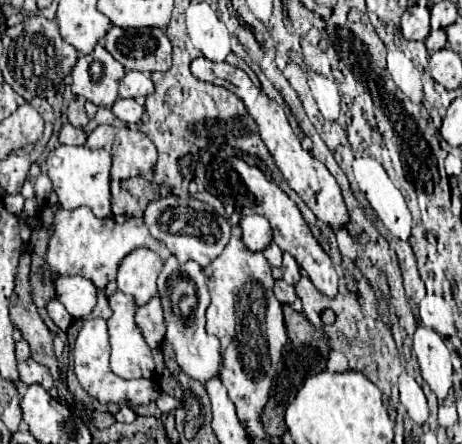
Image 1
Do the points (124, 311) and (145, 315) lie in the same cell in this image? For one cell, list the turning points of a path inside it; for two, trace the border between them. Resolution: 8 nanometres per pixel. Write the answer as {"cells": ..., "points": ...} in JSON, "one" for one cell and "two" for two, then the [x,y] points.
{"cells":"two","points":[[139,307],[136,310],[136,313],[134,314],[136,326],[140,328],[141,333],[144,335],[144,340],[154,351]]}

